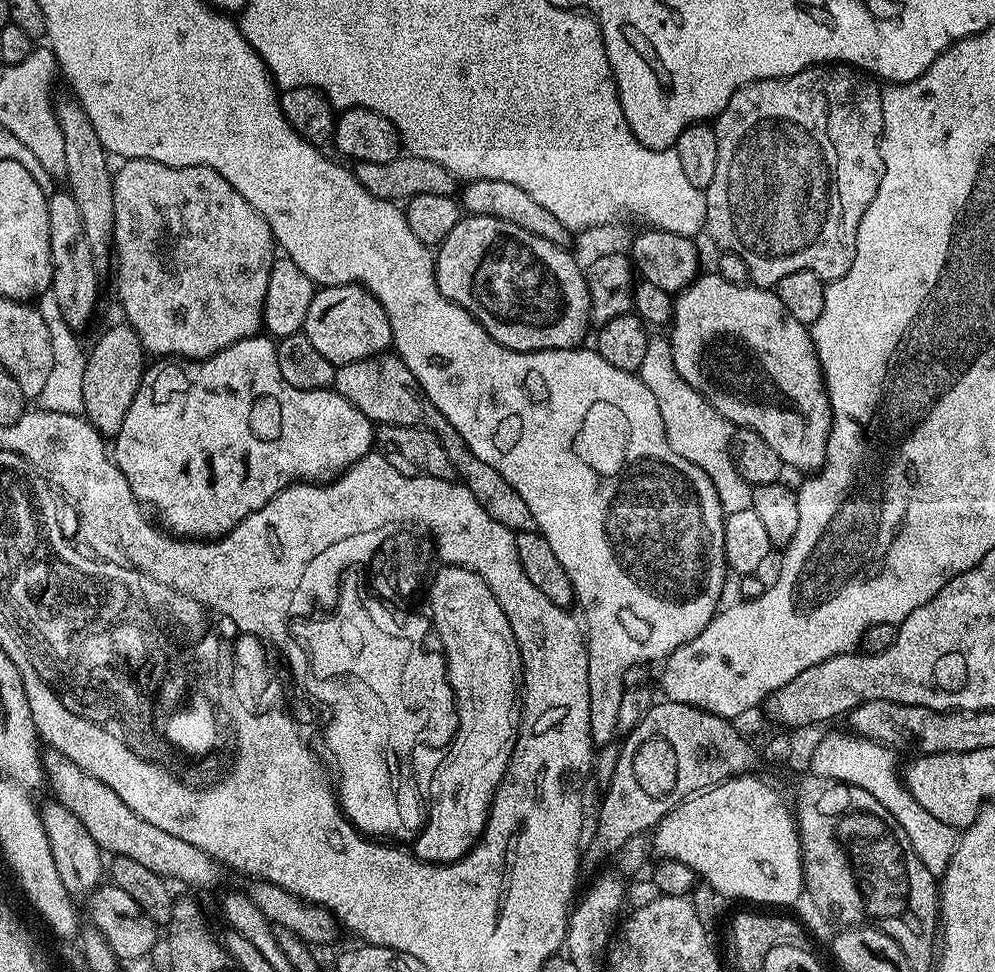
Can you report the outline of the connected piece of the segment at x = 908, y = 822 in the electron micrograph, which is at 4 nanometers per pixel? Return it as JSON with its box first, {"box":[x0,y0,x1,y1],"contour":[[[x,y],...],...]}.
{"box":[811,731,958,878],"contour":[[[843,731],[832,732],[817,742],[816,749],[812,752],[811,775],[841,780],[866,790],[866,794],[874,794],[874,798],[878,798],[878,802],[882,802],[882,806],[886,806],[886,810],[890,810],[900,827],[906,830],[914,846],[914,854],[922,858],[922,866],[926,866],[926,870],[930,870],[937,878],[943,876],[958,843],[957,829],[946,826],[946,822],[938,822],[934,814],[926,814],[926,810],[922,810],[922,806],[914,802],[901,773],[900,776],[896,773],[897,753],[893,749],[879,744],[877,740],[868,740],[865,736]]]}

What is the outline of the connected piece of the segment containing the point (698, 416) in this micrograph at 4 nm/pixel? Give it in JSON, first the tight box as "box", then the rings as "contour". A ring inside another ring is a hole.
{"box":[638,335,753,514],"contour":[[[653,335],[646,346],[646,355],[642,358],[642,366],[638,373],[640,380],[654,394],[654,402],[658,402],[658,414],[662,414],[662,426],[666,438],[670,442],[670,450],[674,454],[682,454],[690,462],[698,465],[718,490],[720,504],[726,514],[738,513],[751,508],[753,487],[738,474],[732,458],[733,425],[722,418],[709,400],[694,386],[690,386],[678,374],[672,361],[672,341]]]}

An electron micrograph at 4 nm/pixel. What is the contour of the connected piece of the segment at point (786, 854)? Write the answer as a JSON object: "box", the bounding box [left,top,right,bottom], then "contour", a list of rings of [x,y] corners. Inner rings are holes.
{"box":[650,774,805,906],"contour":[[[745,774],[742,776],[734,776],[730,780],[725,780],[722,784],[716,784],[712,788],[706,788],[696,795],[688,797],[682,801],[677,808],[672,809],[668,815],[663,816],[659,824],[656,825],[650,836],[654,852],[657,857],[665,860],[677,860],[678,862],[686,862],[686,866],[690,866],[690,870],[694,870],[697,877],[701,881],[708,883],[718,890],[724,896],[736,900],[753,900],[753,905],[768,906],[764,904],[792,904],[801,895],[805,895],[804,886],[804,859],[800,853],[800,830],[796,823],[793,805],[775,788],[772,784],[767,784],[764,780],[759,780],[756,774]]]}

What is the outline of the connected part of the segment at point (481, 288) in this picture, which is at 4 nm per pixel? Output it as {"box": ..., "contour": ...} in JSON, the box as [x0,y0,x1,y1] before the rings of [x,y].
{"box":[435,215,590,352],"contour":[[[465,215],[458,222],[458,226],[454,226],[454,230],[450,230],[450,234],[446,234],[444,241],[435,249],[436,285],[438,290],[442,290],[445,298],[458,306],[462,306],[462,310],[466,310],[471,314],[486,330],[486,334],[490,334],[492,340],[498,341],[499,344],[510,350],[541,352],[551,348],[575,348],[585,343],[584,335],[587,334],[588,328],[590,329],[590,294],[584,281],[585,269],[581,265],[580,268],[576,265],[575,258],[567,252],[568,250],[567,247],[554,242],[546,242],[546,238],[538,238],[538,234],[530,234],[530,230],[522,230],[522,226],[502,222],[493,216]]]}

